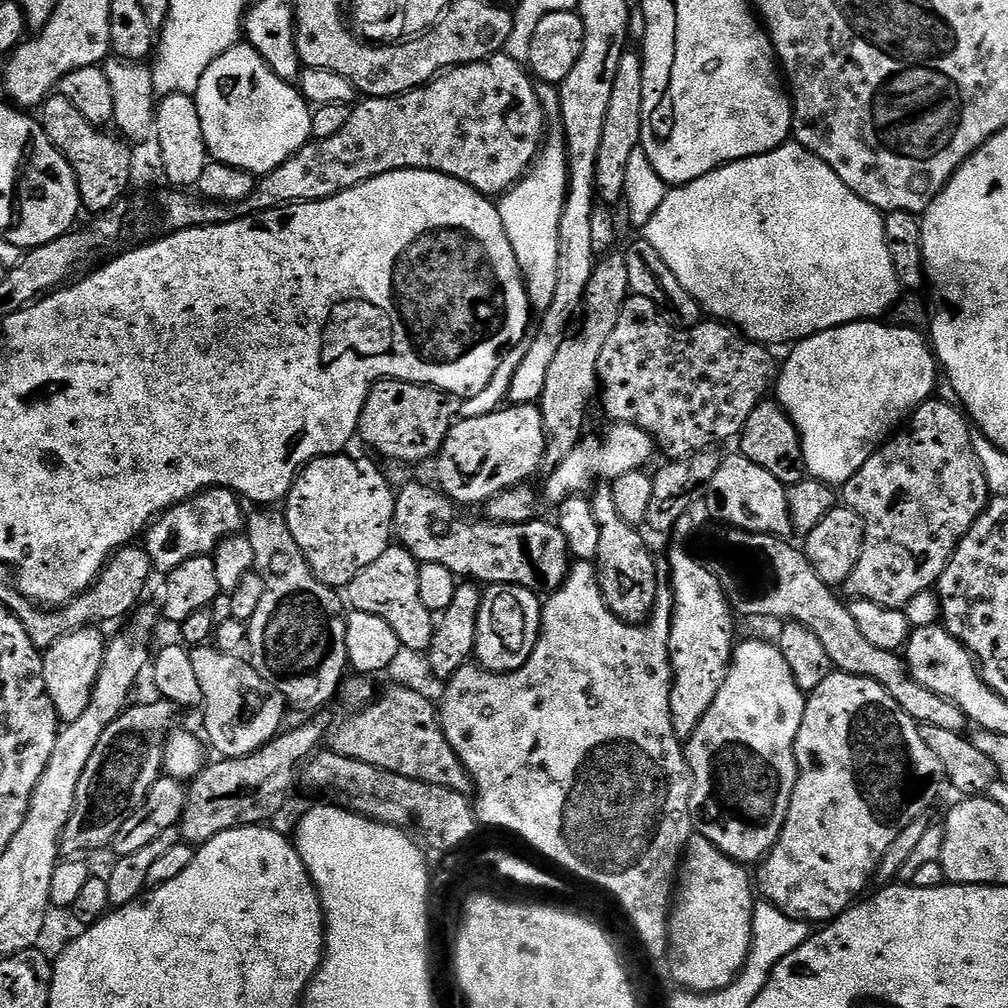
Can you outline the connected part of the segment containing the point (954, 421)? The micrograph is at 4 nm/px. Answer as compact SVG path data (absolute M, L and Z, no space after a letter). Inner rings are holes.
M937 398L927 400L912 413L907 427L893 435L854 478L842 485L843 503L853 508L864 523L862 554L846 585L853 597L878 602L878 606L903 609L915 596L929 591L939 581L954 550L983 514L990 499L986 474L978 462L978 454L974 454L972 433L967 415L957 405Z

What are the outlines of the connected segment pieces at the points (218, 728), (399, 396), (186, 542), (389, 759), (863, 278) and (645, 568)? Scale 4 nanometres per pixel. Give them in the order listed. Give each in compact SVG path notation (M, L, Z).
M211 647L191 649L194 675L204 695L202 713L207 743L210 748L212 743L213 750L220 752L216 754L224 758L249 756L276 739L282 728L286 701L252 669L251 663L243 664L239 655Z
M381 380L372 385L364 403L358 427L359 439L364 439L365 446L373 448L378 455L385 456L388 460L397 460L400 464L420 464L428 459L431 461L444 445L450 427L450 420L444 417L444 400L445 397L435 388L428 388L424 384L411 384L405 380Z
M210 488L160 513L142 540L151 567L157 573L167 574L182 566L182 562L190 562L190 558L212 556L222 541L237 535L245 527L246 512L240 509L239 503L236 493L229 488Z
M397 686L390 688L373 704L366 705L364 712L346 717L340 725L337 723L331 729L331 751L406 778L467 793L473 787L472 780L446 738L437 705L414 690Z
M795 142L783 144L776 152L767 152L753 160L724 164L694 182L668 190L662 206L658 207L657 213L642 229L642 235L646 243L658 250L658 258L670 266L670 274L682 282L682 286L700 303L705 313L713 312L717 321L731 324L736 331L756 344L792 346L827 328L837 328L840 324L853 324L859 320L874 320L883 317L883 312L891 313L902 296L902 285L890 258L890 246L886 242L884 216L858 194L854 194L854 190L850 190L846 182L842 182L842 178L838 178L838 174L834 174L826 162L822 162L822 158L807 152L801 144Z
M600 486L595 491L591 493L590 503L594 522L598 522L598 554L594 567L600 593L606 606L619 620L628 624L643 624L651 617L658 591L656 576L652 573L652 556L648 553L648 544L640 537L641 529L627 524L618 514L611 487Z

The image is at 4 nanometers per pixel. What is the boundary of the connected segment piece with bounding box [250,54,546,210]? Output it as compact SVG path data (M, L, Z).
M507 54L489 56L477 64L461 64L437 75L430 83L413 92L404 92L401 96L391 98L368 98L363 102L365 104L357 103L352 108L346 126L342 126L334 138L313 139L282 166L263 177L255 185L250 197L253 209L267 210L277 206L303 204L305 200L325 200L370 178L407 168L440 172L469 184L482 196L496 198L526 175L545 139L546 109L540 103L537 85L525 65Z

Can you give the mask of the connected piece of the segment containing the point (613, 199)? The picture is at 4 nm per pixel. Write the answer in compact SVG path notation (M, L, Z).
M626 50L618 62L618 74L614 74L614 90L610 90L610 106L606 110L606 123L602 126L602 146L598 146L598 162L596 163L596 194L604 204L616 206L623 201L623 186L626 181L626 166L629 165L630 154L640 146L642 134L642 74L644 62L639 51Z

